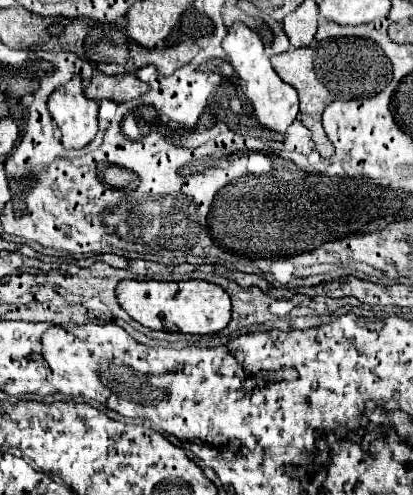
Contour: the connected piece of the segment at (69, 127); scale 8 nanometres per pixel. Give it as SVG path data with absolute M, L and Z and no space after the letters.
M75 74L67 84L55 88L47 108L61 130L65 148L83 148L97 134L97 102L83 92L81 78Z

